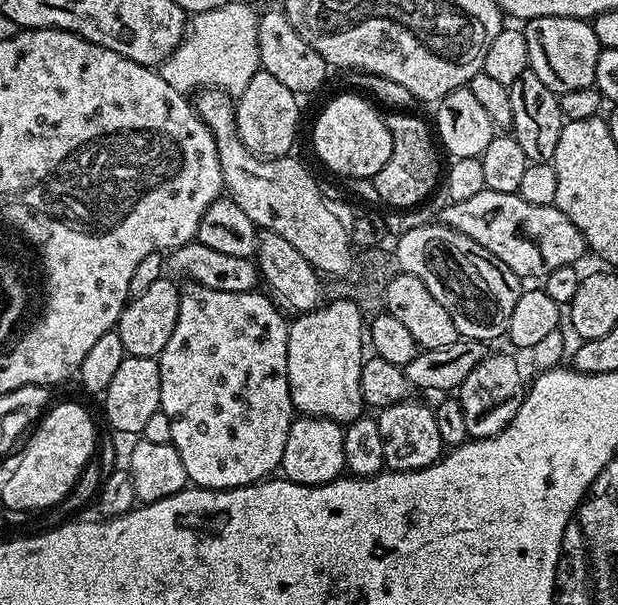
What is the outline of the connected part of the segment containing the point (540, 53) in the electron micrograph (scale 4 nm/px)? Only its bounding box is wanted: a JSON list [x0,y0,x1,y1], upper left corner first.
[524,16,600,94]

